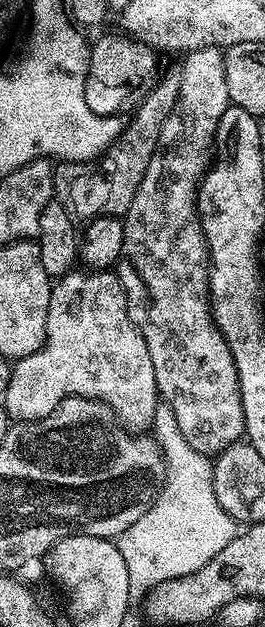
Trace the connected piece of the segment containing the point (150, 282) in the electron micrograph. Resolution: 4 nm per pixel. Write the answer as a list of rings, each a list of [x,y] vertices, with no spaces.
[[[196,48],[181,62],[182,67],[177,71],[180,76],[178,99],[168,120],[164,120],[164,128],[160,128],[160,140],[152,160],[148,160],[148,172],[144,172],[144,180],[140,180],[140,188],[136,188],[136,196],[132,196],[132,204],[122,218],[124,248],[116,273],[126,293],[128,316],[140,336],[144,336],[144,344],[148,344],[161,401],[170,405],[176,424],[180,424],[180,432],[184,432],[184,440],[188,440],[196,452],[217,456],[235,442],[243,441],[246,421],[233,350],[215,322],[212,309],[210,249],[202,231],[202,218],[198,215],[198,188],[212,165],[218,125],[232,103],[224,80],[221,49]]]

